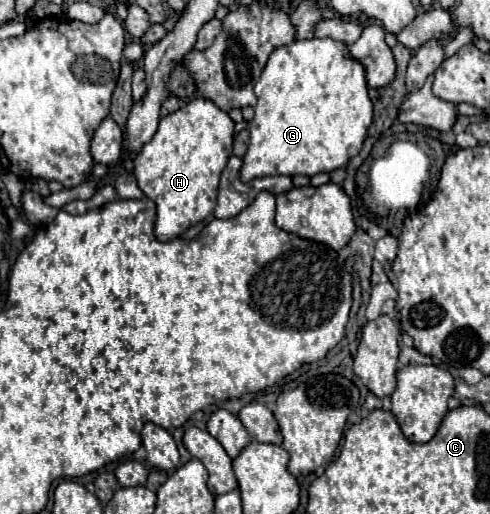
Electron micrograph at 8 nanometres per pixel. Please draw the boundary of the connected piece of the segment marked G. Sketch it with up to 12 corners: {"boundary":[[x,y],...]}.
{"boundary":[[333,38],[271,52],[241,180],[347,166],[373,120]]}

